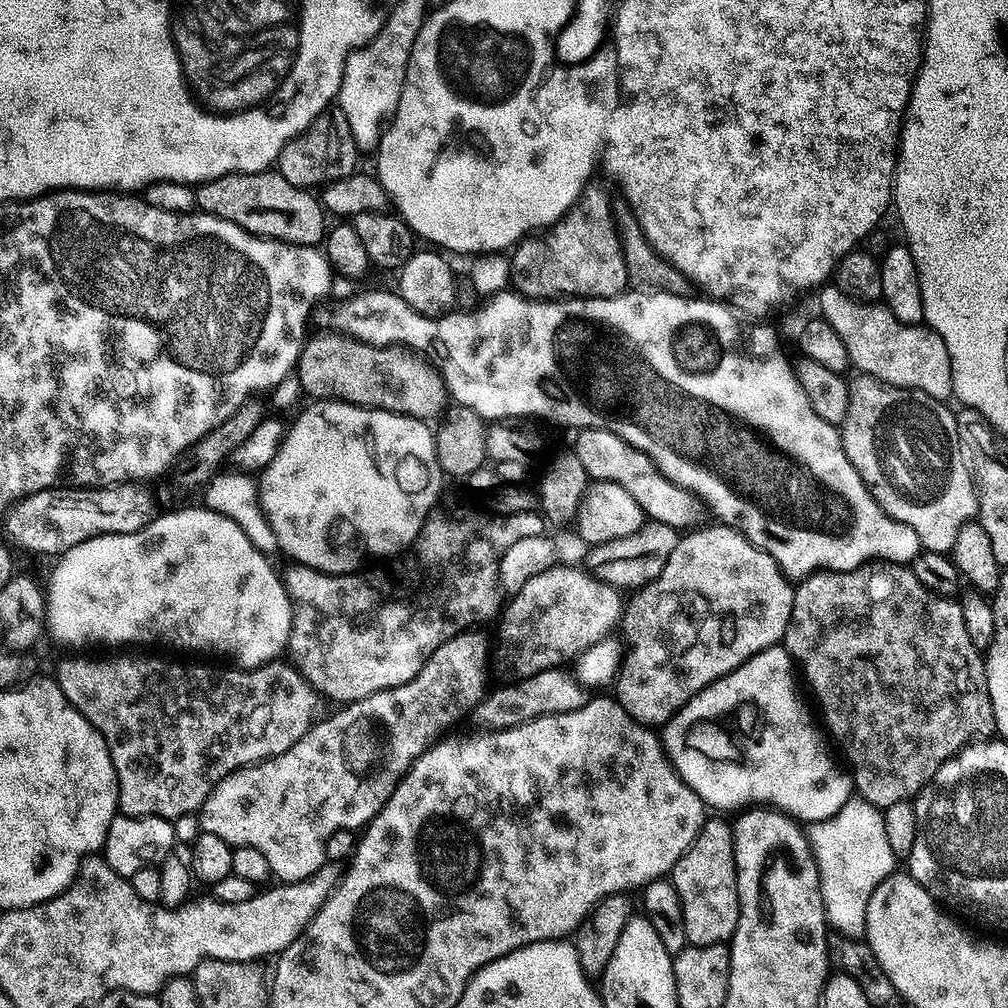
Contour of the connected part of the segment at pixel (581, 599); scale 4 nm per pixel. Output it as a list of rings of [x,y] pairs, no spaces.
[[[560,562],[542,570],[542,574],[534,574],[534,578],[530,578],[526,586],[522,586],[522,590],[518,590],[518,594],[511,596],[503,605],[499,617],[500,641],[494,644],[494,660],[500,663],[501,670],[508,675],[505,677],[523,678],[567,665],[567,660],[575,661],[587,648],[609,639],[617,631],[626,603],[625,597],[620,597],[623,596],[621,589],[580,568],[567,568]]]

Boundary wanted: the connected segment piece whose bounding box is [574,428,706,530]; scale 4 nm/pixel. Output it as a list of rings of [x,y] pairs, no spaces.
[[[582,428],[575,433],[574,451],[578,462],[586,469],[589,481],[601,480],[614,482],[642,506],[649,521],[665,524],[677,530],[692,530],[705,523],[706,508],[704,504],[687,489],[675,484],[660,472],[656,463],[642,450],[630,446],[618,434],[605,428]]]

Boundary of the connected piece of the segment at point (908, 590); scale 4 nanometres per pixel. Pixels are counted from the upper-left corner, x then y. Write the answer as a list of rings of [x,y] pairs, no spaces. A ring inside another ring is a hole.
[[[872,562],[862,568],[849,572],[830,572],[821,570],[805,576],[795,585],[792,593],[792,609],[790,622],[784,631],[783,648],[791,654],[799,675],[808,683],[816,704],[820,707],[819,719],[824,719],[823,727],[827,735],[840,747],[839,755],[848,759],[847,771],[854,785],[854,792],[861,800],[873,804],[881,810],[889,810],[903,800],[911,801],[919,796],[923,788],[929,787],[935,781],[936,772],[947,760],[957,756],[959,752],[973,742],[983,741],[996,732],[994,722],[994,706],[990,702],[988,679],[984,669],[985,657],[970,642],[970,633],[966,630],[966,618],[963,617],[964,605],[959,599],[951,596],[939,596],[932,592],[912,573],[911,567],[903,564],[887,562]]]

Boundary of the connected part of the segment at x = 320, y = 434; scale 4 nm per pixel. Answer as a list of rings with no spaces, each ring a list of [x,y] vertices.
[[[318,400],[309,405],[293,426],[291,424],[290,429],[285,433],[278,454],[274,454],[268,467],[258,476],[261,508],[269,520],[270,528],[274,530],[279,551],[285,552],[291,559],[289,561],[304,564],[319,572],[329,572],[335,576],[341,576],[344,572],[361,571],[365,567],[364,560],[380,562],[385,558],[396,558],[407,553],[419,538],[422,526],[428,521],[428,515],[437,507],[441,499],[440,491],[446,483],[444,471],[438,462],[435,431],[425,421],[415,420],[412,416],[387,412],[381,408],[363,408],[357,404],[347,404],[344,400]]]

